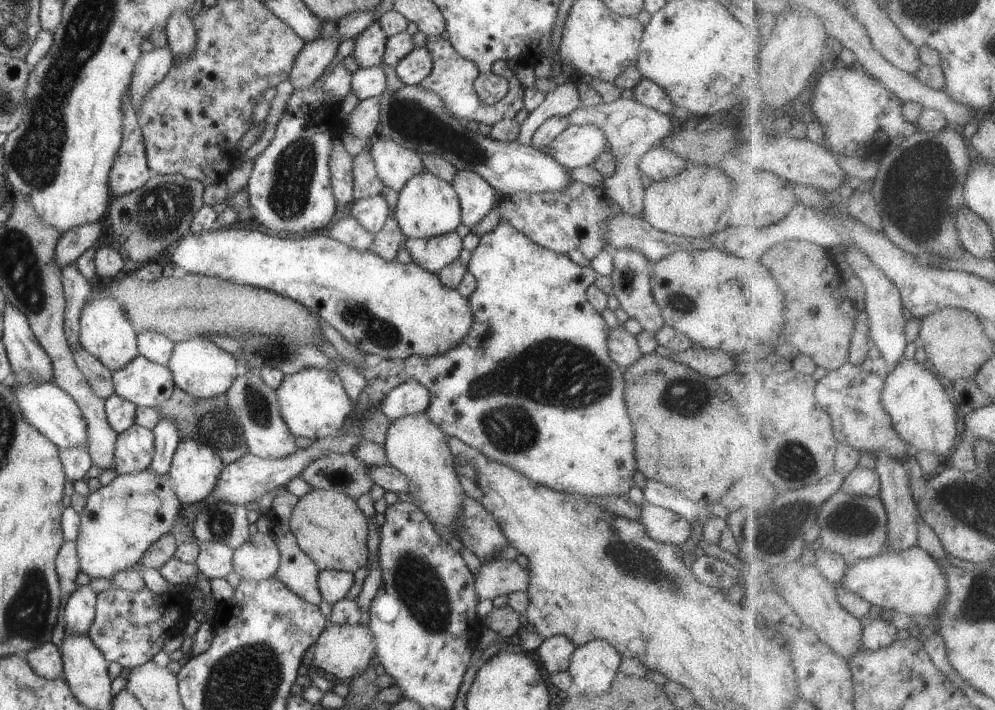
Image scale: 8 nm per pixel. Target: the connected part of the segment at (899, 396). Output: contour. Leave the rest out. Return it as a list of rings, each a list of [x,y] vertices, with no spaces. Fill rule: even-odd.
[[[905,357],[904,362],[893,369],[887,380],[883,401],[894,418],[898,432],[915,447],[915,451],[933,452],[943,460],[957,448],[961,439],[958,435],[958,406],[956,408],[950,400],[937,372],[926,368],[921,361]]]

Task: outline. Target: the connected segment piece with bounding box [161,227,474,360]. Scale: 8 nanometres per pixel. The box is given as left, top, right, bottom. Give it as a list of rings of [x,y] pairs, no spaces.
[[[215,227],[182,238],[178,244],[168,248],[161,260],[180,273],[216,277],[298,300],[330,324],[349,344],[377,360],[406,360],[409,356],[432,358],[444,354],[460,346],[474,324],[468,298],[464,298],[456,288],[446,288],[436,273],[424,270],[414,262],[388,262],[370,251],[358,252],[323,232],[304,238],[279,238],[260,230]]]

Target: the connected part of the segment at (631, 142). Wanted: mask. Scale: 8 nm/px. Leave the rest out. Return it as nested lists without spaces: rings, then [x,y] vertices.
[[[620,97],[614,102],[598,104],[597,106],[583,106],[568,115],[570,125],[596,125],[604,131],[609,142],[608,150],[617,158],[617,168],[611,177],[602,183],[604,192],[610,200],[614,200],[621,211],[644,219],[644,194],[647,181],[640,175],[639,161],[641,156],[652,147],[660,146],[664,138],[677,130],[679,122],[670,115],[644,106],[636,99]]]

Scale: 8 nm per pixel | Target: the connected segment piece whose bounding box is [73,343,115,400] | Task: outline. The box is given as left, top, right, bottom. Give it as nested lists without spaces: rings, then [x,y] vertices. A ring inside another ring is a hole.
[[[80,343],[73,350],[74,362],[80,369],[82,376],[86,378],[88,386],[92,388],[92,392],[106,400],[109,396],[114,394],[113,382],[111,378],[111,372],[100,362],[96,360],[91,354],[88,354]]]

